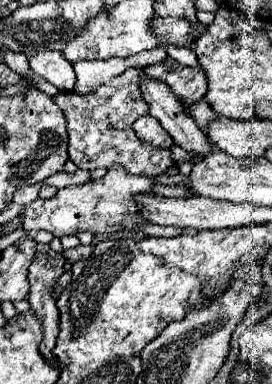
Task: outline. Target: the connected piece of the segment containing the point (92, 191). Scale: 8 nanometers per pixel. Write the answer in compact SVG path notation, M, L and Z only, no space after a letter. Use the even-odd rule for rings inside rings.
M116 165L107 170L105 177L91 179L81 187L65 187L59 189L53 199L35 199L27 207L21 209L23 229L33 231L49 231L53 237L77 235L81 231L91 231L93 235L109 235L123 229L133 229L135 225L147 223L143 221L139 207L135 205L137 193L151 193L155 179L143 175L131 175L122 166Z

